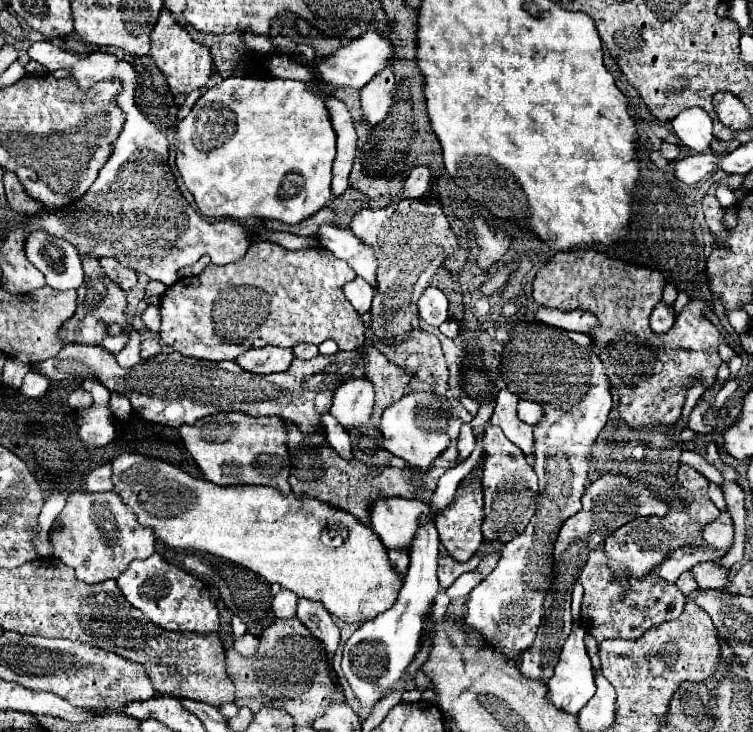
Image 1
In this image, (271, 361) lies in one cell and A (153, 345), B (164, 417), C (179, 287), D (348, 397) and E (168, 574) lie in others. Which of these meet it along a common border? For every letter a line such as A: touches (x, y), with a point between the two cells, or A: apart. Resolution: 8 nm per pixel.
A: apart
B: touches (262, 374)
C: touches (262, 347)
D: apart
E: apart

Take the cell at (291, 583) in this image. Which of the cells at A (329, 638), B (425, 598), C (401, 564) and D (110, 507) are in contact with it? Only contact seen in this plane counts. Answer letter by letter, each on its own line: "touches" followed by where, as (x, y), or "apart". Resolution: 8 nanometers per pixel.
A: touches (320, 604)
B: touches (386, 609)
C: touches (393, 564)
D: touches (135, 514)

